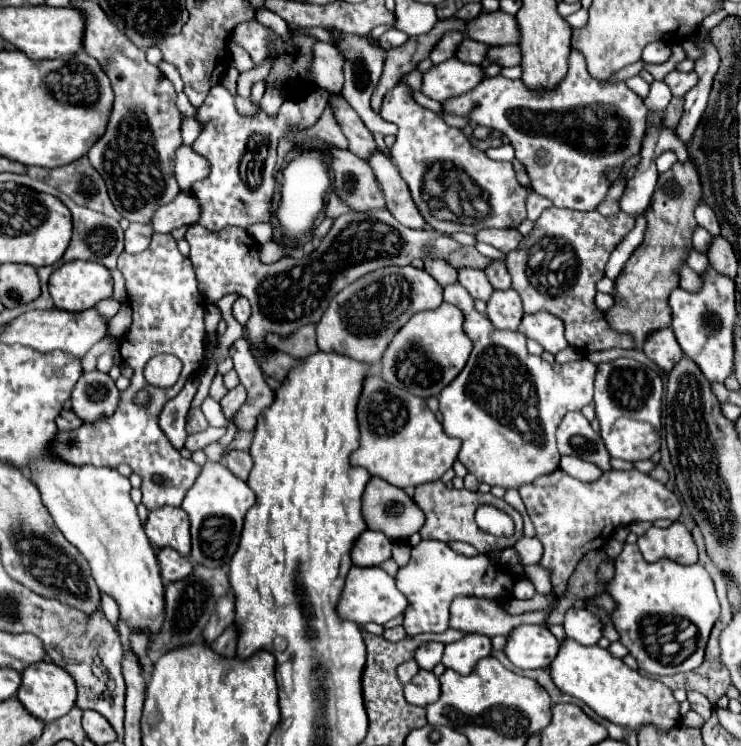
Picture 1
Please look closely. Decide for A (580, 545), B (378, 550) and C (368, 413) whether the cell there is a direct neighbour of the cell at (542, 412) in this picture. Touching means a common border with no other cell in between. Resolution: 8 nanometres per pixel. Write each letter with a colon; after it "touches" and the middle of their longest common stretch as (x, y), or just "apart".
A: touches (539, 475)
B: apart
C: touches (452, 436)

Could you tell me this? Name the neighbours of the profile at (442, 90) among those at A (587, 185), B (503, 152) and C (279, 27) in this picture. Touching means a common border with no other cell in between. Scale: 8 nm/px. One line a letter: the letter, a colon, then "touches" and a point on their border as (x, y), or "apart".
A: touches (464, 92)
B: apart
C: apart

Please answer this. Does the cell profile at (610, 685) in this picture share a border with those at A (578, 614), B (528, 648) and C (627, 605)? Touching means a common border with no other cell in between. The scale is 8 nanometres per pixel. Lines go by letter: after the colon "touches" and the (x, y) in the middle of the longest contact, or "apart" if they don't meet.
A: touches (580, 643)
B: touches (555, 655)
C: touches (646, 674)

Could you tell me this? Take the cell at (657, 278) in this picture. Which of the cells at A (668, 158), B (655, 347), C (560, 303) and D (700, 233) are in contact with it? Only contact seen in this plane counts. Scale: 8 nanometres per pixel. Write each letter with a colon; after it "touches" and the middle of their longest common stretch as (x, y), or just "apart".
A: touches (668, 168)
B: touches (652, 333)
C: touches (618, 331)
D: touches (692, 235)

